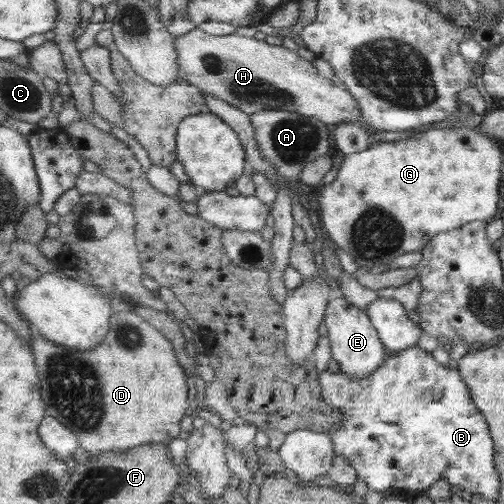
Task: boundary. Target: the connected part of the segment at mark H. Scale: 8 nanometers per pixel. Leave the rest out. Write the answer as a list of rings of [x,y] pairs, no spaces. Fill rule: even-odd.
[[[200,27],[191,30],[189,34],[175,36],[175,45],[179,51],[180,80],[186,80],[189,84],[199,88],[203,95],[211,94],[216,98],[221,98],[249,115],[272,109],[286,109],[303,116],[319,118],[328,126],[351,122],[362,124],[362,110],[359,109],[358,102],[354,100],[351,92],[335,86],[330,79],[321,76],[315,64],[299,56],[297,51],[292,52],[282,45],[267,44],[265,39],[257,40],[257,38],[247,37],[247,35],[240,36],[237,33],[213,36],[211,33],[203,32]]]

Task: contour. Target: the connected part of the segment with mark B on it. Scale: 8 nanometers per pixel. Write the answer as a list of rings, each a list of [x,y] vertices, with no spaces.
[[[417,344],[406,351],[390,353],[378,371],[365,378],[351,377],[343,371],[338,374],[321,371],[319,383],[323,387],[323,396],[343,413],[341,428],[328,433],[334,440],[335,452],[347,458],[369,490],[385,493],[393,488],[412,499],[427,492],[439,480],[445,480],[483,500],[498,502],[502,476],[496,467],[498,449],[494,436],[491,436],[490,424],[474,403],[470,387],[460,371],[440,362],[435,352],[425,351]]]

